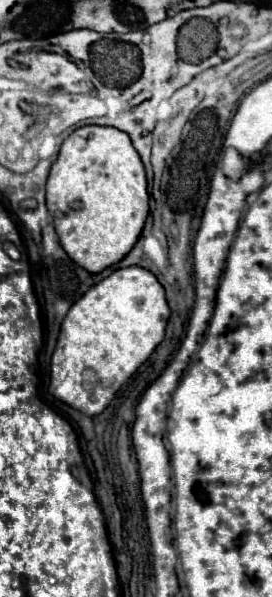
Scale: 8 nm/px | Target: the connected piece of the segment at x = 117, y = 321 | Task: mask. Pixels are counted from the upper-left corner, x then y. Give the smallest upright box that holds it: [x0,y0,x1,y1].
[49,266,169,416]

